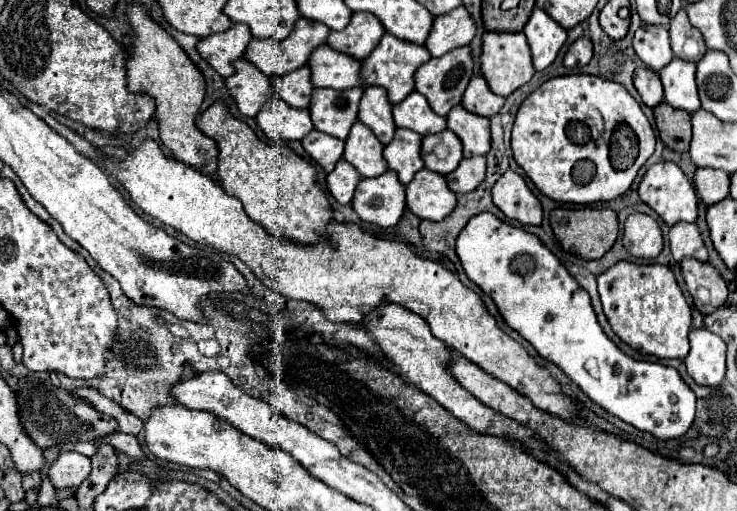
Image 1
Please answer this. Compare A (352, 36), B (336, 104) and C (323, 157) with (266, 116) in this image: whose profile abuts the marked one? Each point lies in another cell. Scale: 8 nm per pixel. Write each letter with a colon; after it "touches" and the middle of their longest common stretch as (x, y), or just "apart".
A: apart
B: touches (311, 118)
C: touches (307, 134)

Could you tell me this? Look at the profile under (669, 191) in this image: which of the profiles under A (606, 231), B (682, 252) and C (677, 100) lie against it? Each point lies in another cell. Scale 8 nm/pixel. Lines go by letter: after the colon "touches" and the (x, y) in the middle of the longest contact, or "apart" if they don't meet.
A: apart
B: touches (683, 222)
C: apart

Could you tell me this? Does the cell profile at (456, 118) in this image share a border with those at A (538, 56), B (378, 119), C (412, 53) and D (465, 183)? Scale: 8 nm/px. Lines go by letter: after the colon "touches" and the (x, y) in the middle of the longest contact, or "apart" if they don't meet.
A: apart
B: apart
C: apart
D: touches (473, 156)

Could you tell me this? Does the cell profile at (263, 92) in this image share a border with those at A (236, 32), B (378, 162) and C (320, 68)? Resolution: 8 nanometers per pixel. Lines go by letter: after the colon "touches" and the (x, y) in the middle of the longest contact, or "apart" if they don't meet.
A: touches (233, 67)
B: apart
C: apart

